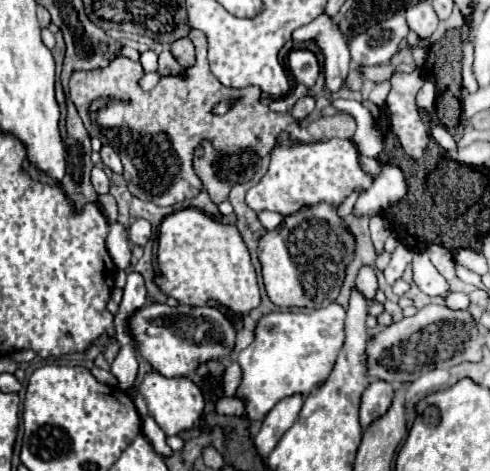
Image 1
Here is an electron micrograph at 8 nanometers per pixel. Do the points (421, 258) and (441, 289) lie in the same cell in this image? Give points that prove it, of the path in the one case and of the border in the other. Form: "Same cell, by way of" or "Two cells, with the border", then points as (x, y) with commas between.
Same cell, by way of (429, 274)

